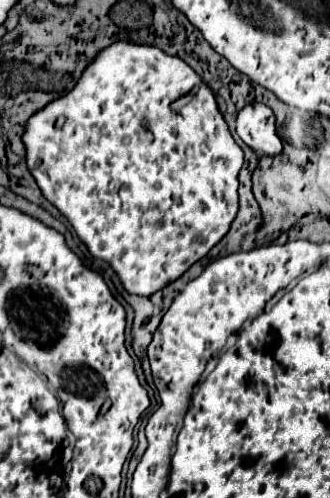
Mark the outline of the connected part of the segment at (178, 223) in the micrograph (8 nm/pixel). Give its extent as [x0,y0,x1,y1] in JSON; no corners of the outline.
[23,41,243,297]

